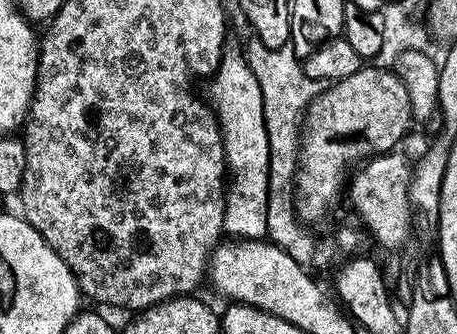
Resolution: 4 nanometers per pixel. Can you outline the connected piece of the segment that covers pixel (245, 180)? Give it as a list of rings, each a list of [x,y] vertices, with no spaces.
[[[234,36],[226,38],[222,59],[216,69],[209,87],[209,103],[219,120],[223,133],[224,160],[229,172],[229,182],[226,194],[226,213],[223,220],[224,232],[233,239],[264,240],[268,231],[266,212],[268,211],[268,169],[269,169],[269,139],[265,129],[264,99],[261,97],[261,87],[253,74],[252,67],[246,59],[241,45],[237,45]]]

